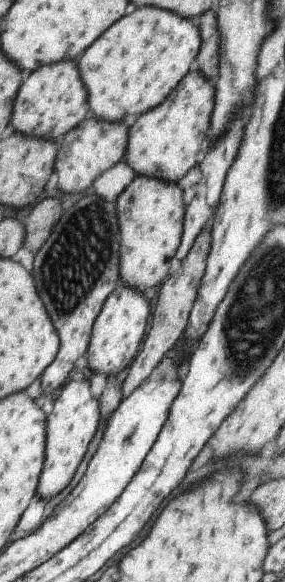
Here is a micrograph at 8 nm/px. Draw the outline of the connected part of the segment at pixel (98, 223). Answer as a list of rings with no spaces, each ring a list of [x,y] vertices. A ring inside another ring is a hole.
[[[94,194],[79,199],[56,224],[49,244],[35,258],[37,290],[60,336],[60,351],[41,378],[42,393],[54,396],[67,382],[77,360],[88,354],[92,330],[104,304],[119,285],[120,222],[116,202]]]

